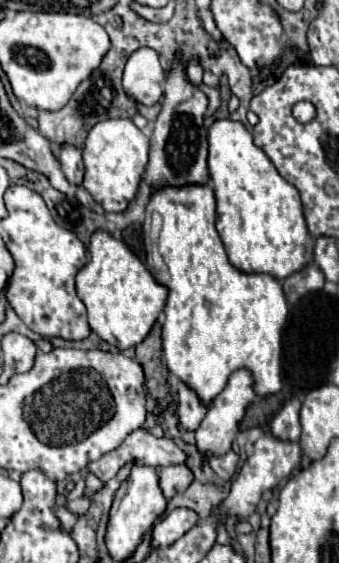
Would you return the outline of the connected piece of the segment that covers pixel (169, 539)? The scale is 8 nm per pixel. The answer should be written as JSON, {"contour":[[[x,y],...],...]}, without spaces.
{"contour":[[[175,509],[163,521],[153,527],[153,545],[155,547],[169,547],[177,539],[181,539],[191,527],[199,521],[197,513],[191,509]]]}

